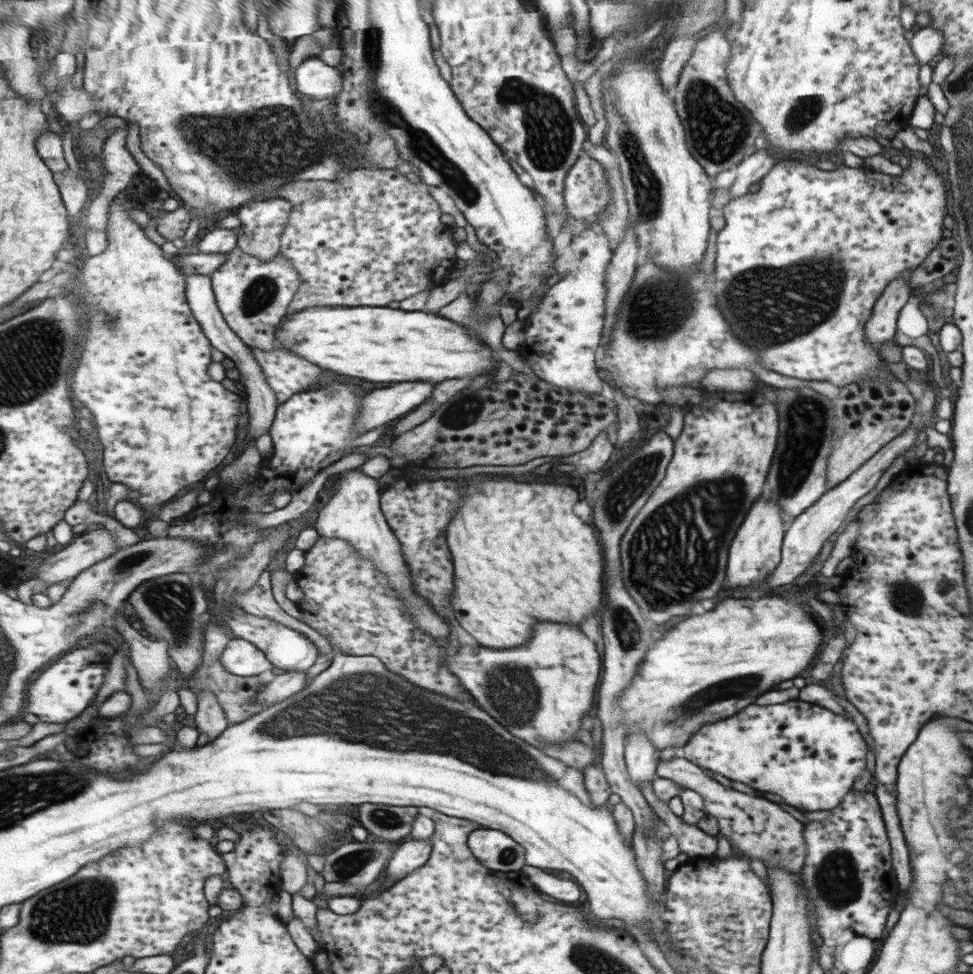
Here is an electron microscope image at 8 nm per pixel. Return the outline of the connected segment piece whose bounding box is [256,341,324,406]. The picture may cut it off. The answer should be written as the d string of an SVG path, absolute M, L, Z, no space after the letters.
M277 341L274 342L274 352L256 350L256 358L260 358L270 384L278 393L279 406L288 402L294 394L314 390L320 376L324 376L324 368L284 350Z

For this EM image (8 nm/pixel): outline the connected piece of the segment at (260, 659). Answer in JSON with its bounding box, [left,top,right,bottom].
[223,638,275,677]

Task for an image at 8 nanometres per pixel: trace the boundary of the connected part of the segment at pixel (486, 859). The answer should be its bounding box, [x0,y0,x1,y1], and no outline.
[467,829,526,872]

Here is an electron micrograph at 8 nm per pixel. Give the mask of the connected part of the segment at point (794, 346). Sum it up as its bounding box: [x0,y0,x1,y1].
[716,156,946,387]

